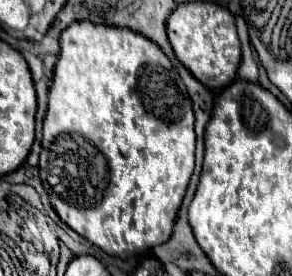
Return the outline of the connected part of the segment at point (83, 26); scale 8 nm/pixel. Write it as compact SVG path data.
M89 20L73 22L67 30L61 34L61 54L55 64L55 76L49 88L49 106L43 120L43 150L41 150L41 182L49 194L49 200L59 214L59 218L77 234L105 250L107 254L129 258L133 254L141 254L151 250L153 246L159 246L167 242L173 234L175 218L181 206L181 200L185 196L189 178L193 174L193 158L195 158L195 116L191 98L187 94L187 88L181 80L181 76L173 70L169 58L163 54L163 50L147 40L145 34L129 30L125 26L105 26L105 24L93 24Z

